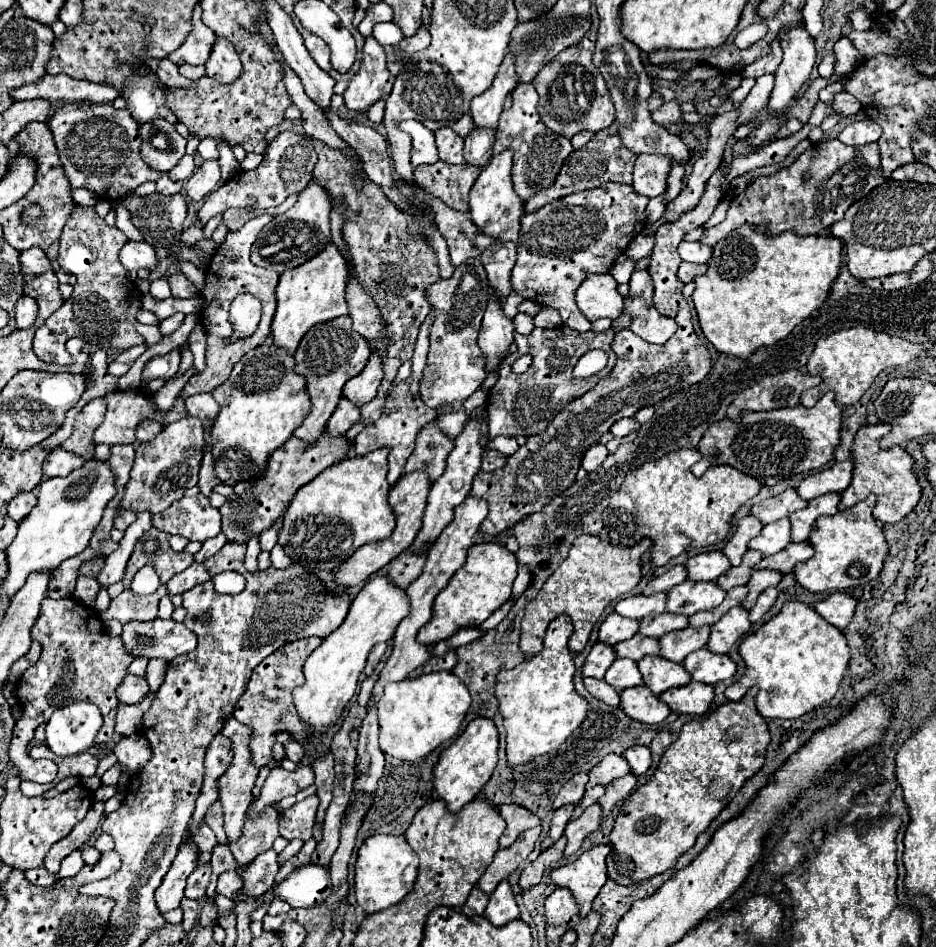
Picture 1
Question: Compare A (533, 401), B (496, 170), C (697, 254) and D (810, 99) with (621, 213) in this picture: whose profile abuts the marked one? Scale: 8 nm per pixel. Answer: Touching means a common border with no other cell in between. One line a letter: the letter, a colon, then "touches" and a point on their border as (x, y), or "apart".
A: touches (575, 329)
B: touches (519, 228)
C: apart
D: apart

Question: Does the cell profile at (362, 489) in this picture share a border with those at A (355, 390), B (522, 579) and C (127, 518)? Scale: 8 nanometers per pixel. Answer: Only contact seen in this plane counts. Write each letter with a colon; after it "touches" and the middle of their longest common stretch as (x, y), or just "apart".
A: apart
B: apart
C: apart

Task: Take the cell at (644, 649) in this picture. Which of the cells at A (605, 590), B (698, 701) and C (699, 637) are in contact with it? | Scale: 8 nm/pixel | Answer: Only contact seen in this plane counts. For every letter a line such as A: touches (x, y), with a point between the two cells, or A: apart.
A: apart
B: apart
C: touches (658, 646)

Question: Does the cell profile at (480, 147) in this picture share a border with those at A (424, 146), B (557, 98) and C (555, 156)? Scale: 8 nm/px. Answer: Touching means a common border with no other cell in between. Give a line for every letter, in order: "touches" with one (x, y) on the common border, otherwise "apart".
A: apart
B: apart
C: touches (493, 141)

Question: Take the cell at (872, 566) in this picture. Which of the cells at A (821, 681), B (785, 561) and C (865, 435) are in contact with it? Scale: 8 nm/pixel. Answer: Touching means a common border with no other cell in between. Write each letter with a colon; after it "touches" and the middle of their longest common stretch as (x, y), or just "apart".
A: touches (839, 590)
B: touches (808, 559)
C: touches (872, 509)

